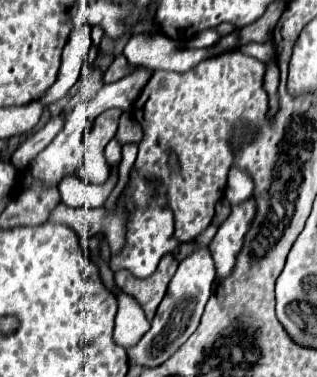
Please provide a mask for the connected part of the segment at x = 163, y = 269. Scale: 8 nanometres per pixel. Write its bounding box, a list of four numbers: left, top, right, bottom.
[115,254,177,322]

